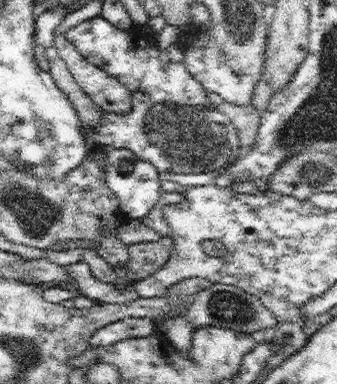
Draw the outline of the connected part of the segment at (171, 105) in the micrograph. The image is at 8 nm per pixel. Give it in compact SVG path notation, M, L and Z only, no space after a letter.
M97 16L81 22L65 33L65 38L75 45L76 50L87 60L102 68L108 75L123 83L132 94L132 111L127 114L104 112L101 123L95 129L81 126L83 136L89 142L99 143L107 149L126 148L141 160L157 168L160 179L173 180L181 186L194 187L209 185L224 174L237 160L241 151L240 138L221 112L214 110L203 85L186 69L184 62L163 65L159 59L160 48L157 38L148 31L148 25L131 24L131 29L123 30Z

